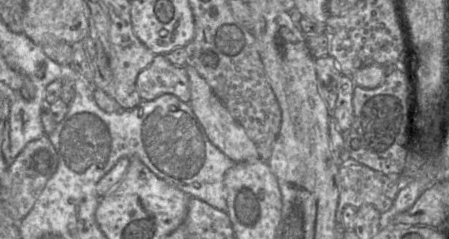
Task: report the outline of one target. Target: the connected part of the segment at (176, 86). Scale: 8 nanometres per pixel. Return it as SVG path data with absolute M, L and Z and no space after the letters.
M156 55L152 63L138 74L136 89L144 101L171 94L188 103L191 97L187 69L173 65L164 55Z

